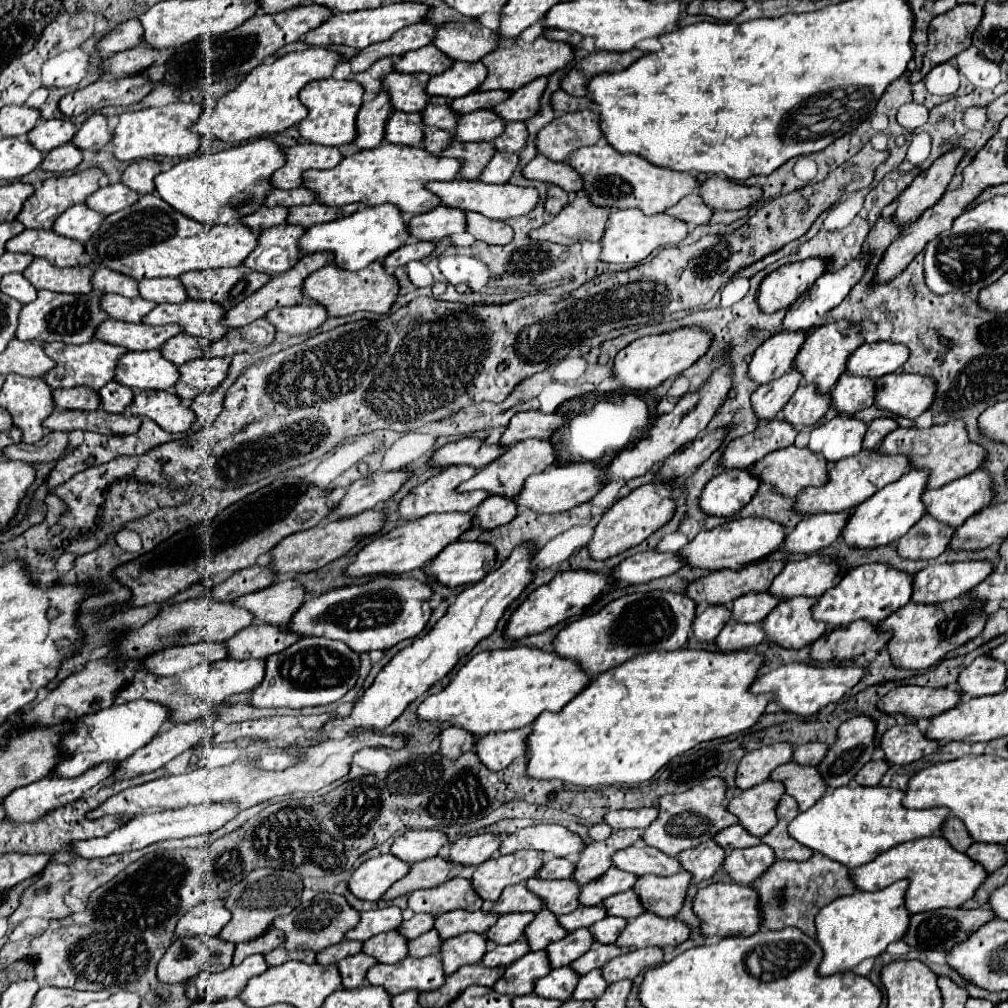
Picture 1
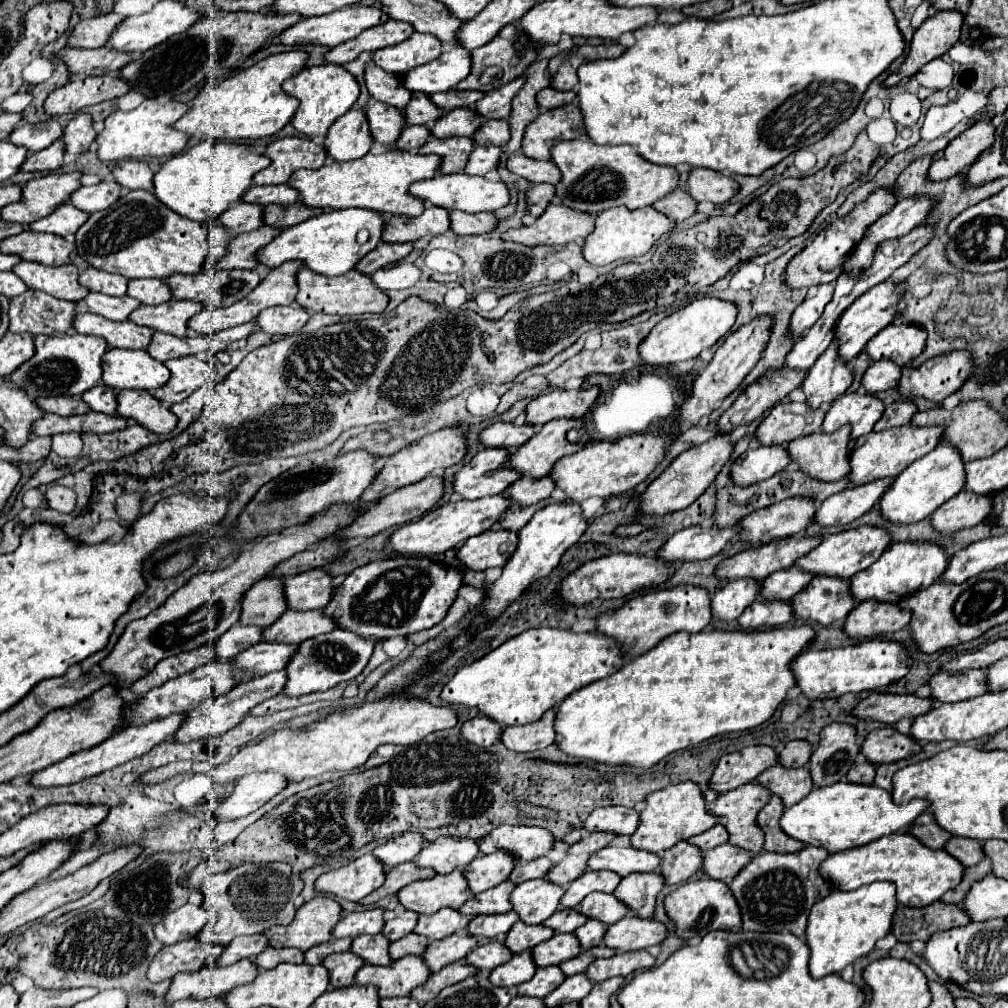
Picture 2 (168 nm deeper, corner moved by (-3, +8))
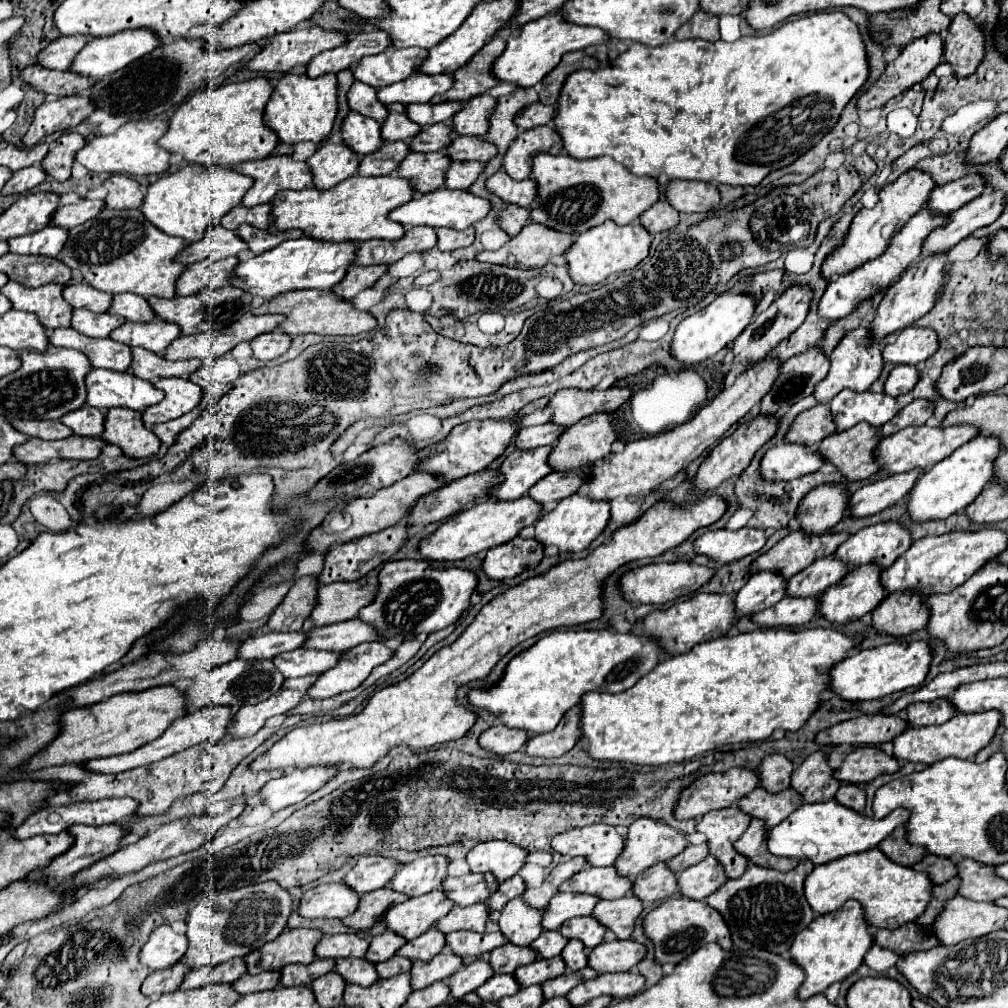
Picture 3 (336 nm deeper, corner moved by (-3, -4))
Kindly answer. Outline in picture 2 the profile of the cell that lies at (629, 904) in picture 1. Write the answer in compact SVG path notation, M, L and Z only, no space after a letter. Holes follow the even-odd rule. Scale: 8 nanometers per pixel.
M606 892L588 894L576 910L584 912L590 918L598 918L608 926L618 922L620 918L624 918L630 912L630 908L622 900L618 900L614 894L606 894Z

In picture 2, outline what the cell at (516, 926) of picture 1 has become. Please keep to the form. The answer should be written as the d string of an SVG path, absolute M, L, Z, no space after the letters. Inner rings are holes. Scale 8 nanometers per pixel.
M504 912L504 914L488 914L488 916L474 916L474 920L468 924L468 932L476 938L496 938L498 934L506 934L512 924L516 922L518 914Z

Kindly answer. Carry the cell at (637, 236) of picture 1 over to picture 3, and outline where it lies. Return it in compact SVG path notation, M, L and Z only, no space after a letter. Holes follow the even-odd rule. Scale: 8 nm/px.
M612 220L602 222L600 226L594 226L586 230L584 234L578 234L572 242L572 246L564 252L568 274L576 284L600 284L614 272L624 272L640 264L650 250L650 234L640 228L638 222L628 226L618 226Z

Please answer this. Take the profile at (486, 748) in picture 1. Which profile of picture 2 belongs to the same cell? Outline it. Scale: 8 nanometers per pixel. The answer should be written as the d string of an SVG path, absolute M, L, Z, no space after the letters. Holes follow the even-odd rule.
M556 708L548 710L540 720L536 720L532 724L504 728L504 732L500 736L502 744L512 752L532 752L532 750L550 746L554 742L554 728L552 728L554 712L556 712Z

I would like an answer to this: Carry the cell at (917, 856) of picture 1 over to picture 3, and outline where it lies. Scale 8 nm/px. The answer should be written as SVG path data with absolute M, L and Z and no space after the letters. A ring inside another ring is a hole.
M878 848L856 856L842 856L840 860L832 860L832 864L814 866L814 870L804 880L804 896L814 916L830 914L852 898L860 902L870 930L896 930L916 920L916 916L920 916L928 904L928 888L932 888L932 884L928 884L928 876L924 876L924 872L892 864L892 860L888 860Z

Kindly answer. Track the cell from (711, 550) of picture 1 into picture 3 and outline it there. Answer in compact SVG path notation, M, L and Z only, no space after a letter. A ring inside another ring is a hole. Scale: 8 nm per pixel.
M842 482L814 488L804 498L804 504L800 504L800 528L810 534L822 534L830 530L842 520L848 502L850 492Z

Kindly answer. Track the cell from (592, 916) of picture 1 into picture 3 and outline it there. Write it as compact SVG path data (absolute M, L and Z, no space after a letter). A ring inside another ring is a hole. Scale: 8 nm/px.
M552 930L552 932L542 932L542 934L538 936L538 940L536 940L530 948L536 950L538 958L550 960L550 958L554 958L554 956L560 956L560 952L562 952L562 948L564 948L566 942L568 942L568 940L564 940L564 936L560 936L560 932Z

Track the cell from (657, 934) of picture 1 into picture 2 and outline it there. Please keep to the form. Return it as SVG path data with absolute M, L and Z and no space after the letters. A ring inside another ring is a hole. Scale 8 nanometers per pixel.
M628 914L626 918L612 924L604 934L604 944L622 952L642 950L652 944L662 944L668 936L666 926L654 918L640 918Z

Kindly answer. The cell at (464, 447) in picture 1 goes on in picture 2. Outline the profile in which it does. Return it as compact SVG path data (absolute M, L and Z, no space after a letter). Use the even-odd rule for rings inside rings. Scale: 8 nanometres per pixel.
M496 422L488 428L484 428L480 432L480 444L484 444L486 448L518 448L520 444L524 444L524 440L528 440L532 434L536 432L534 426L522 424L522 426L514 426L508 422Z

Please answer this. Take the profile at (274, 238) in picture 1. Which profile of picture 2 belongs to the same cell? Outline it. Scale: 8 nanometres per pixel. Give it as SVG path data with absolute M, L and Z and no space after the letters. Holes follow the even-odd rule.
M264 224L258 230L236 236L228 246L228 254L216 264L216 270L232 270L232 268L256 270L256 266L260 264L256 260L256 252L264 248L268 242L272 242L272 238L278 236L282 230L284 228Z

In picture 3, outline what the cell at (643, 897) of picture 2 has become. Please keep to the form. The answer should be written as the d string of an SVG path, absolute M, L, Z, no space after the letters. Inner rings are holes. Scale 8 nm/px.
M622 896L620 900L600 900L592 910L592 918L624 940L630 938L640 912L642 902L638 902L636 896Z

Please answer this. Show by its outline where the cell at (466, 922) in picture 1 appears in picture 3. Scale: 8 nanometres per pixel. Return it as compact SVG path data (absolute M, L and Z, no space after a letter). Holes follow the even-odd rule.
M434 928L426 930L422 936L406 942L396 954L398 956L404 956L408 960L422 960L422 962L428 962L432 960L440 950L444 948L444 934L442 932L436 932Z

